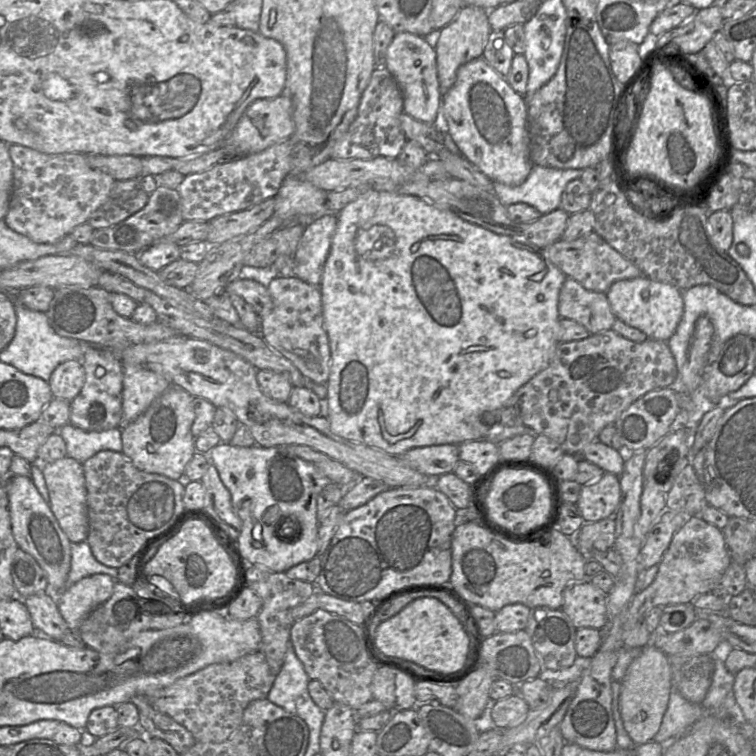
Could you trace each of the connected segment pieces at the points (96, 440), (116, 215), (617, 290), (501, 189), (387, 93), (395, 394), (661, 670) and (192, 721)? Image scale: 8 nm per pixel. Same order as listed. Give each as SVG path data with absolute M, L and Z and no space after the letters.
M68 422L57 432L65 441L67 456L81 464L99 451L122 452L119 427L102 431L85 431Z
M140 179L115 180L107 200L88 218L94 230L113 226L141 210L149 199Z
M646 276L614 282L606 292L613 314L627 325L644 332L649 339L666 342L675 333L683 316L682 291Z
M534 165L523 184L510 187L493 182L493 192L504 206L526 203L546 215L561 205L566 185L580 179L583 169L557 169Z
M386 67L375 68L361 96L355 119L338 140L331 140L330 159L398 158L407 140L400 123L402 113L403 95L399 85Z
M375 190L365 192L337 215L337 227L319 285L324 328L331 351L323 414L328 417L332 432L393 456L402 456L416 447L460 445L466 441L485 440L491 425L488 421L495 421L503 405L515 392L547 367L560 343L558 298L565 279L566 275L545 256L543 249L469 223L454 213L436 208L415 196Z
M648 644L631 662L622 680L619 707L623 726L635 745L644 744L653 739L667 709L672 689L671 669L662 650Z
M261 651L247 654L233 662L212 664L198 672L178 679L168 687L148 695L150 703L183 725L197 742L221 743L229 739L239 728L243 712L254 700L266 699L276 675L272 674L265 655Z

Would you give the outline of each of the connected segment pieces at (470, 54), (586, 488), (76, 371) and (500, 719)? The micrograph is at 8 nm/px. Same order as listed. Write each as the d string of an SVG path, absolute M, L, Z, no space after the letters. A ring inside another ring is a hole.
M464 5L456 18L432 38L436 51L438 80L442 95L453 86L460 66L473 59L482 57L492 30L489 24L488 13L489 11L483 8Z
M604 472L594 481L582 486L576 506L584 523L593 523L614 516L620 499L620 476Z
M68 360L52 372L48 384L54 398L71 402L85 383L85 371L79 360Z
M516 691L506 698L492 701L490 710L495 725L500 729L505 729L522 722L530 707Z

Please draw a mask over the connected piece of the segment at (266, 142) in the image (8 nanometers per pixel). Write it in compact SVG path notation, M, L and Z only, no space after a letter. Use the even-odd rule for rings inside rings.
M286 94L275 98L257 99L247 107L223 146L234 147L242 157L259 153L274 144L289 139L294 132L292 101Z

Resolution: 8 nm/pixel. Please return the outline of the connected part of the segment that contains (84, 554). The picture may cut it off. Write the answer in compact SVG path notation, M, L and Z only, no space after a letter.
M86 541L71 542L71 565L66 582L67 587L93 574L108 574L117 580L118 568L108 567L97 561Z

